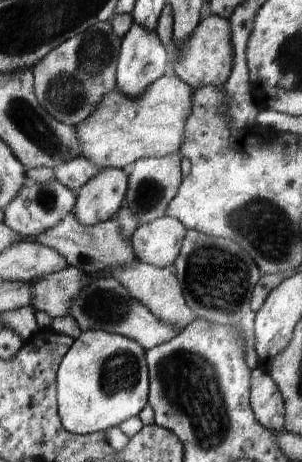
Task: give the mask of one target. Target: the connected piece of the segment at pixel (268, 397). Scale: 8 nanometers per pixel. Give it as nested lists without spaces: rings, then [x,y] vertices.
[[[261,366],[252,369],[250,374],[250,400],[254,415],[262,427],[270,431],[282,431],[284,427],[284,398],[272,377]]]

